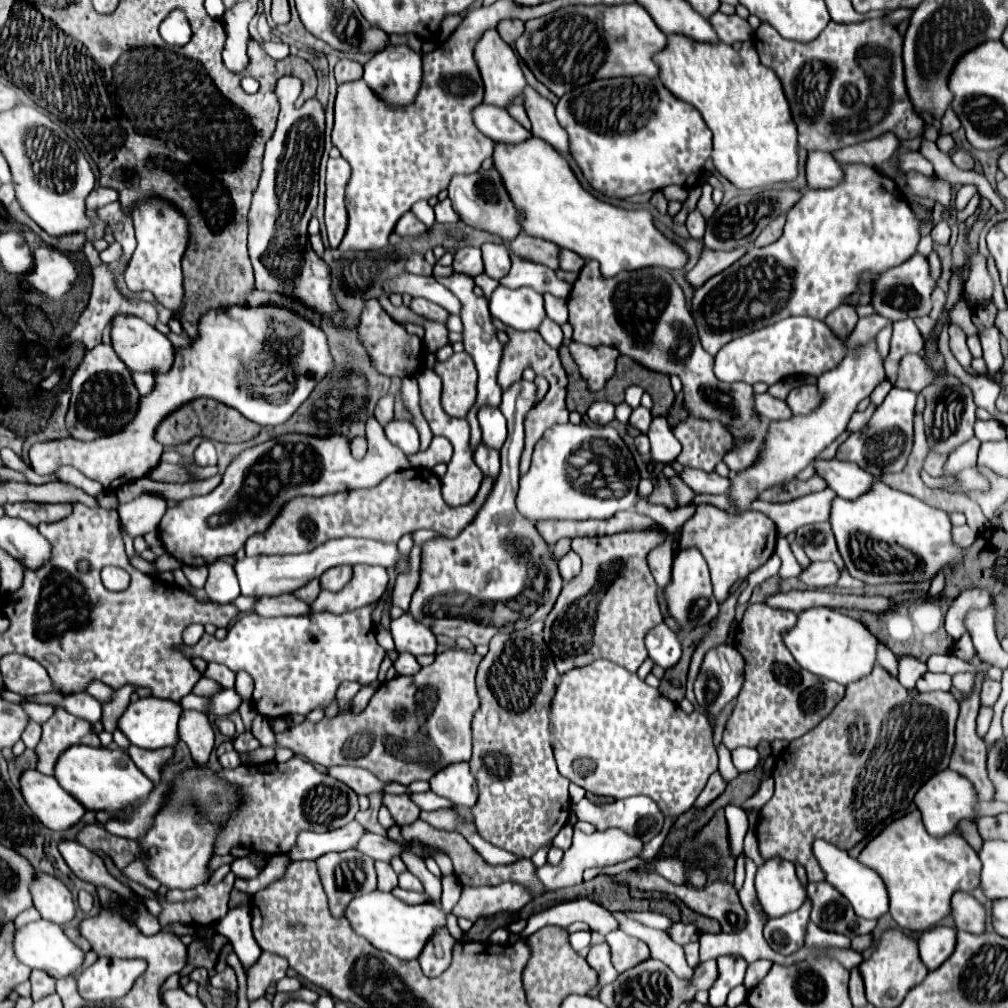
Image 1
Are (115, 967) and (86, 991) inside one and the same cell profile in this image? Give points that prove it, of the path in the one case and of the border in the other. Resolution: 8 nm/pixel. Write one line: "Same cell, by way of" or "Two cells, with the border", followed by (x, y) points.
Same cell, by way of (111, 980)

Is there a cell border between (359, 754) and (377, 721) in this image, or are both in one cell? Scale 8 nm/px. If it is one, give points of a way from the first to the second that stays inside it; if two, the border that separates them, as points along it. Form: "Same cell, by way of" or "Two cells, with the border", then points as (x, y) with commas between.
Same cell, by way of (360, 746)

